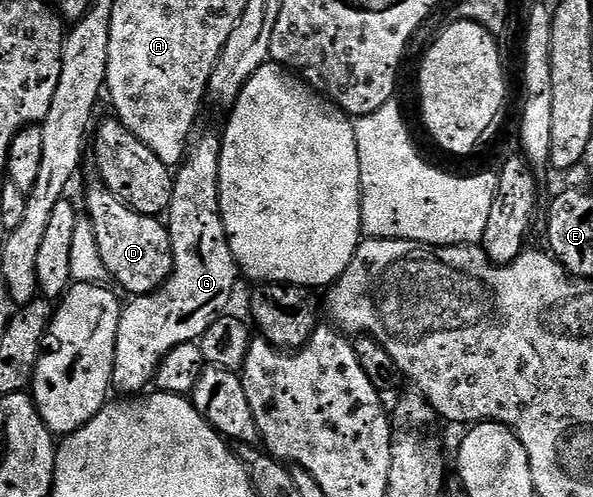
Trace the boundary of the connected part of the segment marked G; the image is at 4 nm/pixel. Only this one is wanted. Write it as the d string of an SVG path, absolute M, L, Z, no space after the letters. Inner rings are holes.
M217 133L206 134L203 138L195 137L184 161L174 174L174 191L172 204L168 211L168 229L172 248L174 249L174 270L159 290L151 294L140 294L125 303L120 320L120 328L116 336L116 352L114 353L114 381L112 383L119 395L134 396L145 391L154 381L154 373L158 370L160 360L176 344L197 342L208 332L208 328L227 309L230 297L234 294L234 285L240 279L237 262L232 256L232 248L228 244L228 236L224 228L224 220L220 212L220 196L218 195L218 157L222 151L222 139Z

